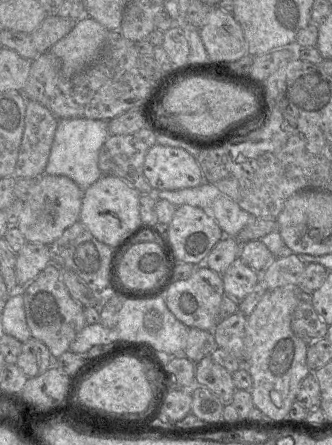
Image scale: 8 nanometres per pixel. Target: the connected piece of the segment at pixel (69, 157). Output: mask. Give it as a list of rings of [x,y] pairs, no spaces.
[[[72,118],[59,120],[45,174],[63,175],[72,179],[82,191],[103,176],[98,167],[99,152],[110,136],[109,120]]]

